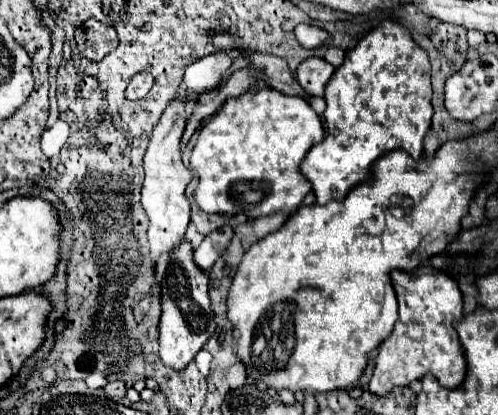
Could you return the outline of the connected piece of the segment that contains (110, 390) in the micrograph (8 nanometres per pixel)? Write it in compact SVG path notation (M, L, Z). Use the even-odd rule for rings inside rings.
M112 381L104 387L104 391L110 399L122 399L126 395L126 385L124 385L124 381Z

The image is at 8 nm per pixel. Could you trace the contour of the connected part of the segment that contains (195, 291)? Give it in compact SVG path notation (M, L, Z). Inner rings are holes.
M182 241L182 245L172 253L166 261L164 279L162 279L162 317L160 317L160 361L174 369L182 371L196 353L206 345L212 331L216 329L214 313L210 311L210 299L208 299L208 277L196 267L192 261L192 247L188 241Z

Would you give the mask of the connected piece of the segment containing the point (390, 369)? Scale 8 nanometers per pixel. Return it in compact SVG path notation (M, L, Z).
M420 265L412 273L396 269L390 277L398 297L400 317L390 337L380 343L368 391L386 397L394 387L420 381L428 373L434 375L442 387L458 387L464 381L466 357L454 329L454 323L462 319L462 293L456 281L430 265Z

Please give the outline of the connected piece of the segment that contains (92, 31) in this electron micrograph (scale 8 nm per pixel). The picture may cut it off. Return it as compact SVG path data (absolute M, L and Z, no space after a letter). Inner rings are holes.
M92 23L76 29L76 43L88 61L100 61L104 55L116 49L118 37L114 27Z

